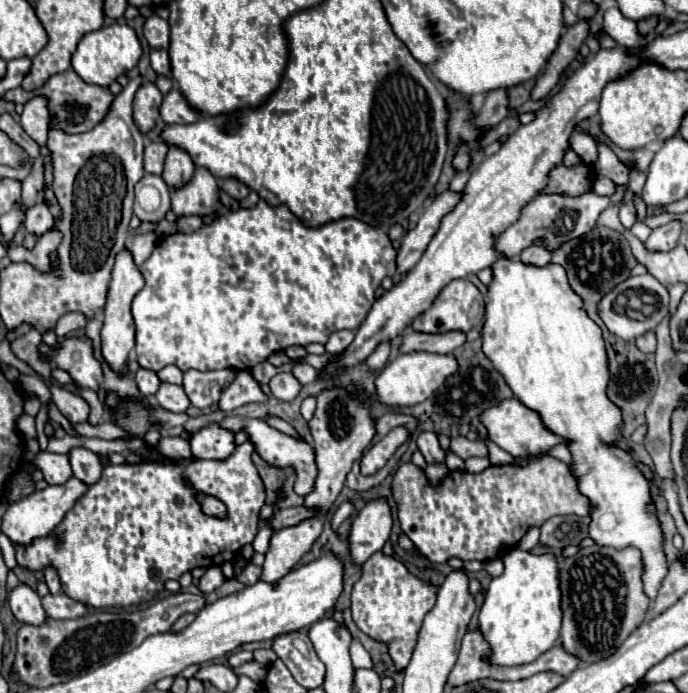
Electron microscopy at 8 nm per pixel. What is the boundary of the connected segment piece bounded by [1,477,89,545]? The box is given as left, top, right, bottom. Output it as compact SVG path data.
M71 477L65 485L47 485L45 489L35 489L31 495L9 503L3 521L1 521L1 531L15 543L27 545L35 537L45 537L49 535L65 517L65 513L77 503L77 499L89 489L83 481L77 481L77 477Z

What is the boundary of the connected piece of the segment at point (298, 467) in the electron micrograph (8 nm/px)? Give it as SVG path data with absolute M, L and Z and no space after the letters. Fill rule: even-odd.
M225 417L221 423L219 423L223 429L231 431L231 433L239 433L239 431L245 431L247 433L247 439L253 443L255 447L255 453L267 461L269 465L273 467L293 467L295 473L297 473L297 481L295 481L295 493L299 495L307 495L313 485L315 485L315 477L317 477L317 467L315 467L315 453L311 449L311 445L307 441L299 441L299 439L293 439L289 435L283 435L279 433L277 429L269 427L265 421L261 419L245 419L245 417Z

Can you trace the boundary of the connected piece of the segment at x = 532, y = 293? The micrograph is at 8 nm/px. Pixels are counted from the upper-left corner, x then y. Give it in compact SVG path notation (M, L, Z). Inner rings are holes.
M499 257L491 267L493 281L487 285L487 305L485 305L485 323L481 327L481 349L485 357L493 363L497 373L505 377L505 383L513 395L529 409L539 413L545 429L557 433L565 439L565 445L571 453L569 469L577 481L577 491L585 495L591 503L591 523L589 537L595 545L627 549L635 547L641 551L643 561L643 589L649 599L657 597L657 589L669 569L665 551L663 551L663 531L657 519L657 511L651 499L649 481L637 469L637 459L631 451L619 447L623 413L609 401L609 367L601 327L587 315L583 309L581 297L573 293L567 273L561 265L547 263L545 267L529 265L519 259Z

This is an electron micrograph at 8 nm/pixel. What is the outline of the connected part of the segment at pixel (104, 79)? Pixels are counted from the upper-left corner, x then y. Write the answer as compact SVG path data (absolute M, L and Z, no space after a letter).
M113 23L113 25L107 25L107 27L101 27L97 31L87 33L79 41L71 63L73 63L73 69L77 71L77 75L85 83L107 87L119 75L131 71L137 65L139 57L141 57L141 45L139 45L139 39L137 39L135 31L129 25L125 25L125 23Z

